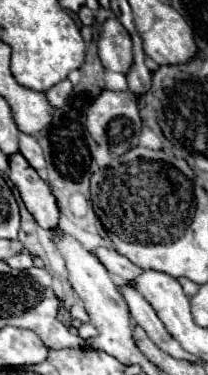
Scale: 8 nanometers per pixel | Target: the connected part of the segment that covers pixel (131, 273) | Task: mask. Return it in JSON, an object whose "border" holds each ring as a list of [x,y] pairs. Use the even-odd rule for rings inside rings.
{"border":[[[99,247],[99,249],[97,249],[97,257],[99,257],[99,261],[107,267],[107,271],[109,271],[109,273],[113,273],[113,275],[117,275],[117,277],[125,279],[125,281],[137,279],[137,277],[143,273],[143,269],[141,269],[141,267],[133,265],[127,257],[119,255],[115,249]]]}

